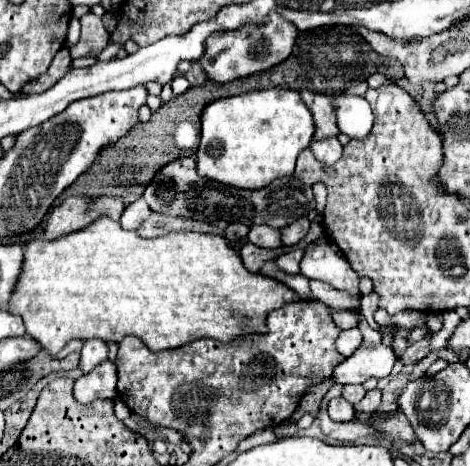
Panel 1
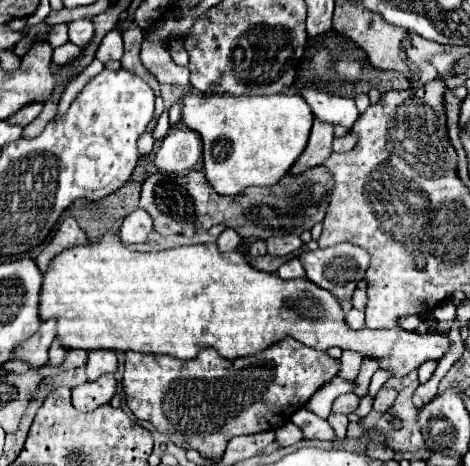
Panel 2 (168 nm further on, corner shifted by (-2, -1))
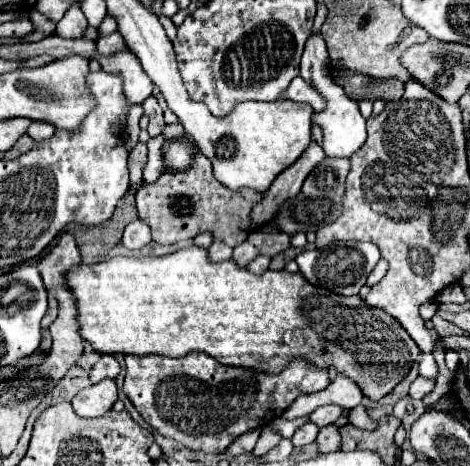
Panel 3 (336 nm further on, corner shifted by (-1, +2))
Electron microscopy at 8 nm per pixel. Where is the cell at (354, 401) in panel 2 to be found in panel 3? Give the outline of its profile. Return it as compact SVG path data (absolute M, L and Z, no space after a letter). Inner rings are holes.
M320 406L314 410L314 414L310 414L310 422L314 422L318 428L324 428L328 424L334 424L338 418L340 418L340 412L342 408L340 406Z

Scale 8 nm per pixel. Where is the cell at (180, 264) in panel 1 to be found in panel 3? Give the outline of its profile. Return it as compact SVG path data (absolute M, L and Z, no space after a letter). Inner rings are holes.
M196 246L178 250L178 252L174 252L174 254L160 256L160 258L124 258L124 256L116 256L116 258L112 258L112 260L108 260L108 262L100 262L100 264L94 264L94 266L80 264L80 266L76 266L76 268L72 268L72 270L68 272L66 280L68 280L70 290L72 290L74 296L76 296L76 302L78 302L80 334L82 334L82 338L88 340L88 342L92 344L92 348L94 348L96 352L100 352L100 354L136 354L136 356L160 354L160 356L168 356L168 358L182 358L182 356L186 356L186 354L192 352L192 350L202 350L202 352L210 354L214 360L218 360L220 364L254 368L254 370L264 372L264 374L282 372L282 368L286 368L292 360L304 358L306 362L312 362L316 368L330 368L330 366L334 366L338 374L342 374L342 376L350 378L352 382L356 382L358 388L362 390L362 394L368 396L368 398L374 400L374 402L394 390L394 386L410 372L408 360L414 360L414 358L420 354L416 342L410 338L410 334L408 334L400 324L396 324L396 320L394 320L390 314L386 314L386 312L380 310L380 308L368 306L360 296L340 296L340 294L334 294L334 292L316 288L316 286L308 284L300 272L288 274L286 270L280 270L280 272L268 270L266 274L256 276L256 274L248 272L246 268L240 268L234 260L226 260L226 262L212 264L212 262L208 260L208 252L206 252L204 248L196 248Z

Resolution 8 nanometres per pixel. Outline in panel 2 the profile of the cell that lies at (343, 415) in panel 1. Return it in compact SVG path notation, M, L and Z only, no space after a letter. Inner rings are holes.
M331 413L329 417L327 417L327 421L331 423L331 427L335 429L335 433L337 433L337 439L345 439L345 431L347 431L347 417L345 415L341 415L341 413Z

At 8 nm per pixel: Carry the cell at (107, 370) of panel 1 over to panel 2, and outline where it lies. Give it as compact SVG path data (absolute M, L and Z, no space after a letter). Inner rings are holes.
M105 373L99 379L87 381L73 389L73 407L83 413L93 411L95 407L109 403L115 391L117 391L115 377L111 373Z

